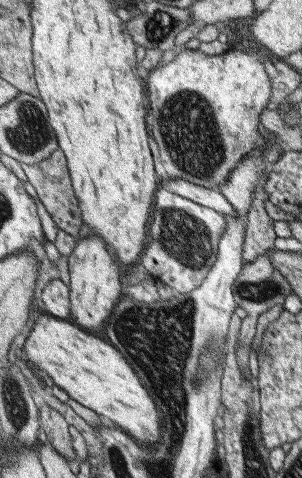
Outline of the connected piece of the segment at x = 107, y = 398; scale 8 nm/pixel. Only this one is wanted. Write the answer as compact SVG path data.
M49 313L40 316L33 330L21 353L30 365L45 370L76 401L94 410L102 419L118 424L140 442L162 440L160 408L116 346Z

